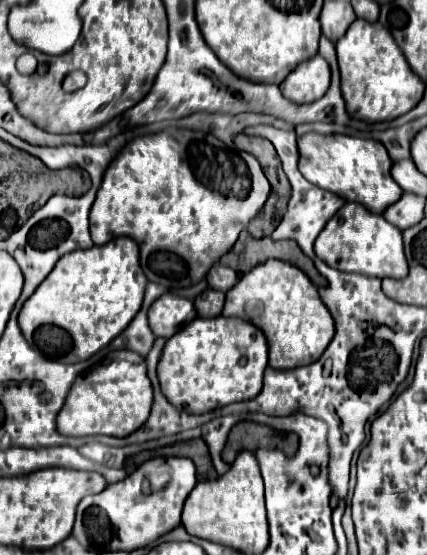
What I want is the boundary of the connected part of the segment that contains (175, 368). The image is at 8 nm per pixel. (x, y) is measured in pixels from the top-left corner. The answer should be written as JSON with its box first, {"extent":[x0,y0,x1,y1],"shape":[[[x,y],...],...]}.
{"extent":[157,318,267,414],"shape":[[[195,318],[167,340],[161,356],[157,378],[163,396],[175,408],[199,414],[259,394],[267,366],[267,340],[257,326],[241,318]]]}

